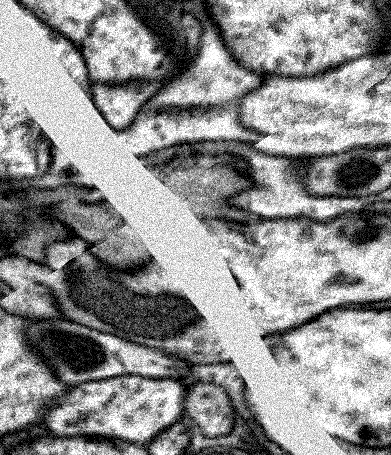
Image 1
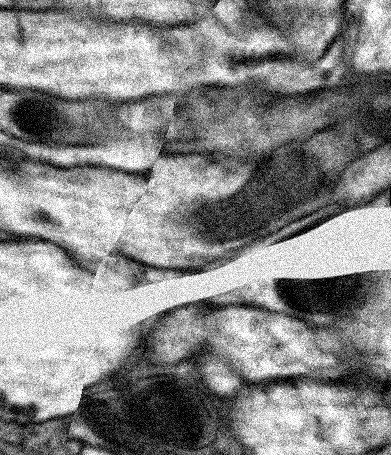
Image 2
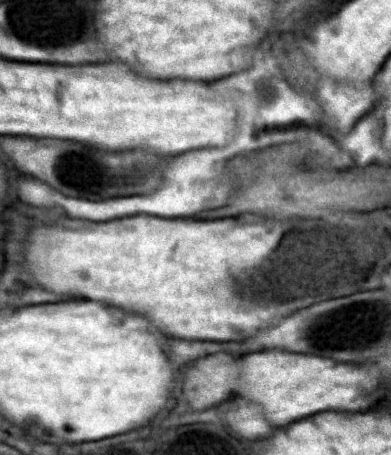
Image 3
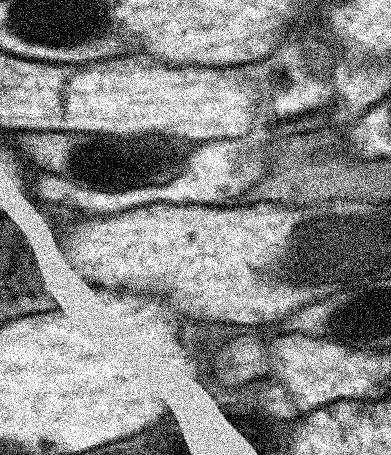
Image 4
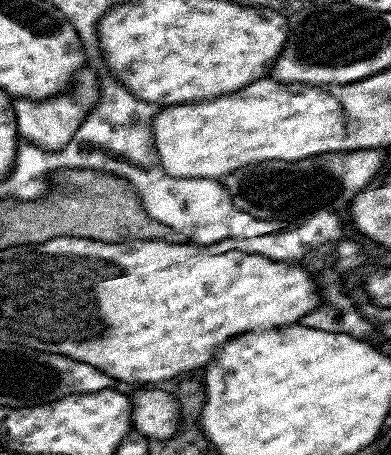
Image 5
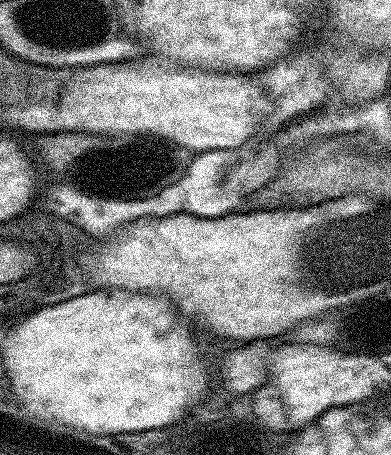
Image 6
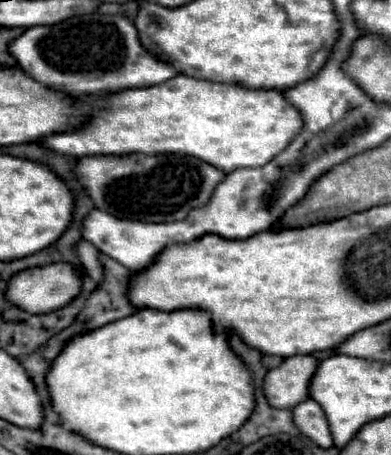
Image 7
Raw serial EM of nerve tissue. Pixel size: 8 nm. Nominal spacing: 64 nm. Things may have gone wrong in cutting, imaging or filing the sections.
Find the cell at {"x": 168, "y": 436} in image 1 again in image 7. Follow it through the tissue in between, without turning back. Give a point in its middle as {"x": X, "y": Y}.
{"x": 309, "y": 417}

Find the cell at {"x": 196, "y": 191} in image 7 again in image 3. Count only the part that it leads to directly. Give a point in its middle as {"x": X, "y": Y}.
{"x": 81, "y": 171}

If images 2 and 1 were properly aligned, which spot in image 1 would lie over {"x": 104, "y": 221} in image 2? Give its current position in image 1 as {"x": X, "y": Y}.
{"x": 282, "y": 274}

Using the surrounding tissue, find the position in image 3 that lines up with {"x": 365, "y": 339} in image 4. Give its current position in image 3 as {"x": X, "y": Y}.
{"x": 351, "y": 350}

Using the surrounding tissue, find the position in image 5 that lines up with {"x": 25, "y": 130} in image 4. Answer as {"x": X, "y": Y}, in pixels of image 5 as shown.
{"x": 385, "y": 148}

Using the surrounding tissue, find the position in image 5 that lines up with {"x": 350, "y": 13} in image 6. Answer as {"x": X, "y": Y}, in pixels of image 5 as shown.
{"x": 47, "y": 50}

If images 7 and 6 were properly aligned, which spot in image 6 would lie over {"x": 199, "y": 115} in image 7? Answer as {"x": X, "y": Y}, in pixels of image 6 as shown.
{"x": 178, "y": 93}

